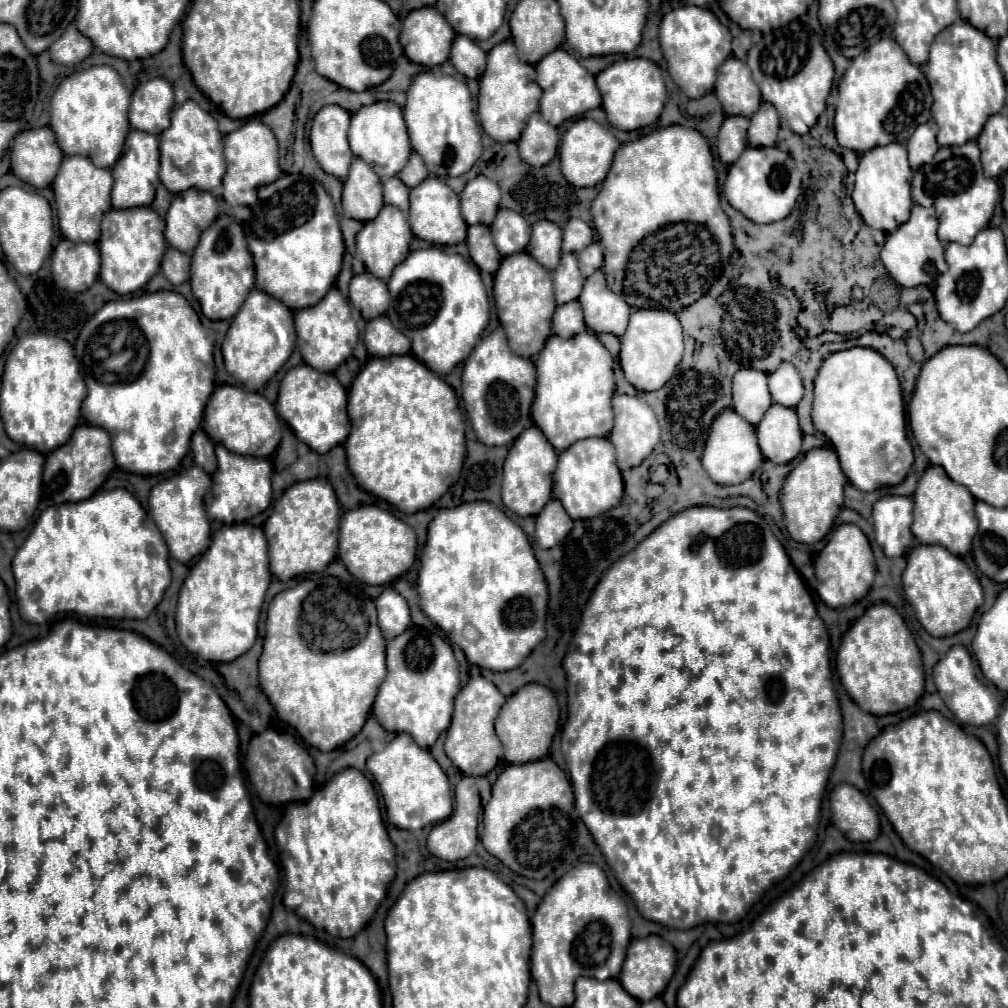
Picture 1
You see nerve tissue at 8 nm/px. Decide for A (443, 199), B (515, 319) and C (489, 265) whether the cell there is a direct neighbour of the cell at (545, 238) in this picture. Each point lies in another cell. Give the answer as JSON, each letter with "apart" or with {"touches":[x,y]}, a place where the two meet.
{"A":"apart","B":{"touches":[537,261]},"C":"apart"}

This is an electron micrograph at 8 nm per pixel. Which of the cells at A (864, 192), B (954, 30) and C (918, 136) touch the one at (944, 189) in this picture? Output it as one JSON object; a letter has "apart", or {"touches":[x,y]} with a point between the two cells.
{"A":{"touches":[910,189]},"B":{"touches":[958,145]},"C":{"touches":[928,162]}}

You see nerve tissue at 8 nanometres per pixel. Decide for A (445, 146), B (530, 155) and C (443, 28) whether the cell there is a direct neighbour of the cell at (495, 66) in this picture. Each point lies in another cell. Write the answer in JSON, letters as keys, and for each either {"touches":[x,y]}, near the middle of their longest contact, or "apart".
{"A":{"touches":[476,116]},"B":{"touches":[526,124]},"C":"apart"}

